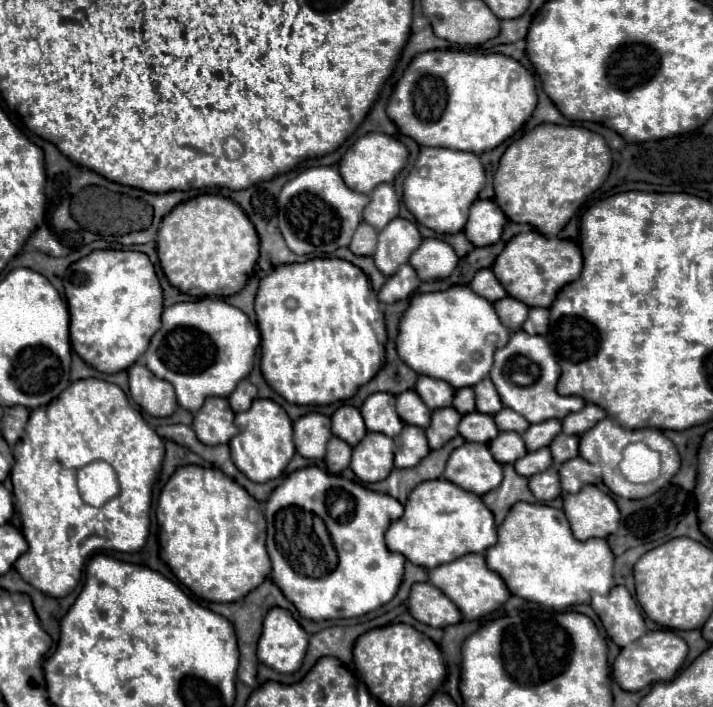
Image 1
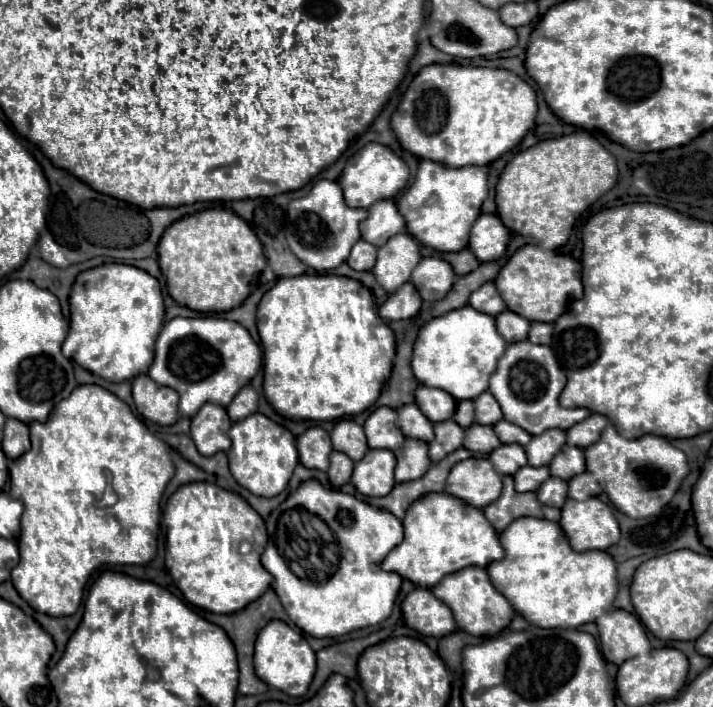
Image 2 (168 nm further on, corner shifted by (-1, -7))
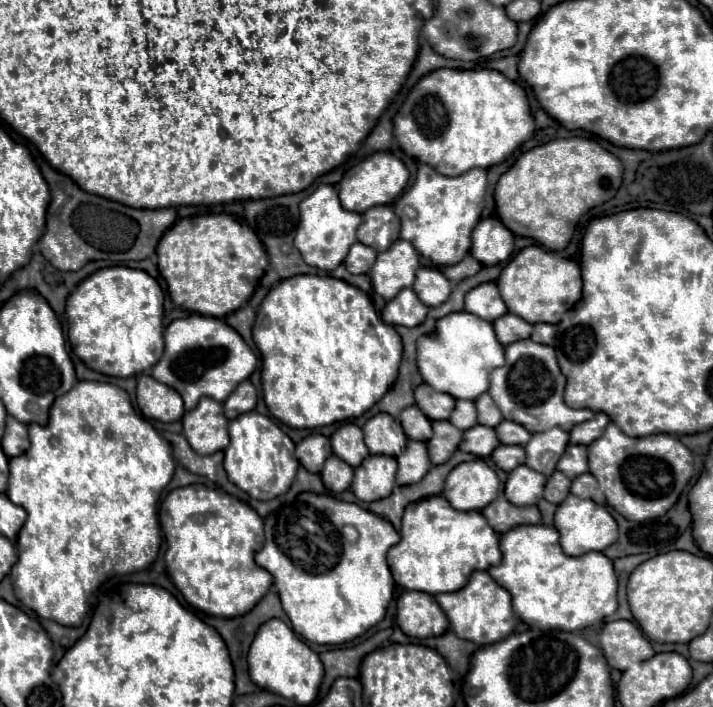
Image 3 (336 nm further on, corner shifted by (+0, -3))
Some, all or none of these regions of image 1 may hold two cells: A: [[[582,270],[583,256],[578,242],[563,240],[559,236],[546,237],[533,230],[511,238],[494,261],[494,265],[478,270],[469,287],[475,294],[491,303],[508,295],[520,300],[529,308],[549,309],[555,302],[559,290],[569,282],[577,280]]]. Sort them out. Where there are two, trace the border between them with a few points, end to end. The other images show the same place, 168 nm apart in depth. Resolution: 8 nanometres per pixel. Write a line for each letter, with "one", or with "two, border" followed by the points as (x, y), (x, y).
A: two, border (491, 268), (496, 280), (507, 294)

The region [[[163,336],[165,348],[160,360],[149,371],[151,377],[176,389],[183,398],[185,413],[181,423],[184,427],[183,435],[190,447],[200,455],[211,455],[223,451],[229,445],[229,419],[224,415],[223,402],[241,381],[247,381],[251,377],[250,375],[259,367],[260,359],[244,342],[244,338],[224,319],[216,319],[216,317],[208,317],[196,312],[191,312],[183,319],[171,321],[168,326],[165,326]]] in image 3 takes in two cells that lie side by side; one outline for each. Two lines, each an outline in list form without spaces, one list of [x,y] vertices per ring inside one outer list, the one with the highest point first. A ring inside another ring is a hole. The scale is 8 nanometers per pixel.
[[[191,312],[188,317],[175,319],[168,326],[165,326],[163,336],[165,348],[162,357],[149,373],[151,377],[155,377],[156,381],[160,381],[160,383],[164,383],[164,385],[168,385],[168,387],[172,387],[180,393],[185,410],[194,409],[197,402],[200,402],[203,397],[223,403],[229,397],[229,394],[236,389],[236,386],[241,381],[247,381],[260,365],[260,359],[257,358],[251,347],[244,342],[244,338],[232,329],[231,325],[228,325],[224,319],[216,319],[216,317]]]
[[[201,398],[194,409],[185,410],[181,423],[184,427],[183,435],[188,440],[188,444],[200,455],[211,455],[223,451],[229,445],[229,419],[224,415],[223,403],[215,399]]]

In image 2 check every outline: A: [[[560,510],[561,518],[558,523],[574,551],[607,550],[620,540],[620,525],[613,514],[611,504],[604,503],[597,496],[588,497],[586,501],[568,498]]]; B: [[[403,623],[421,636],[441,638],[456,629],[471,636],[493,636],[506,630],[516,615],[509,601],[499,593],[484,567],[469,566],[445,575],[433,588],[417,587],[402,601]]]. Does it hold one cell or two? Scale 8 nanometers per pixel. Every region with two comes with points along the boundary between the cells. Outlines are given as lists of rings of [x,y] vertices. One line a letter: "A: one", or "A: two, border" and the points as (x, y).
A: one
B: two, border (431, 589), (431, 592), (451, 611), (457, 628)

